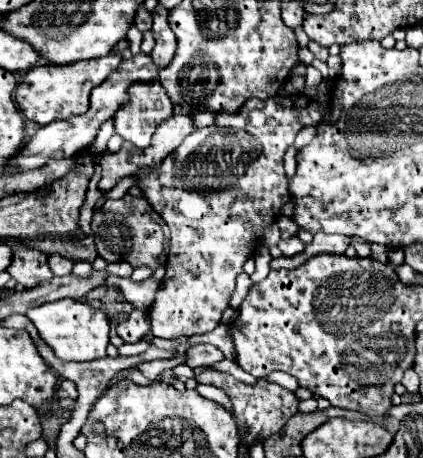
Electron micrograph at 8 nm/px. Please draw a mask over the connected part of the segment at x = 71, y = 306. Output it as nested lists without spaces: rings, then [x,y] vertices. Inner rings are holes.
[[[62,299],[54,303],[44,303],[40,307],[32,307],[26,311],[26,317],[36,325],[40,337],[62,361],[94,361],[108,355],[106,347],[110,343],[110,323],[100,309],[94,309],[74,299]]]

